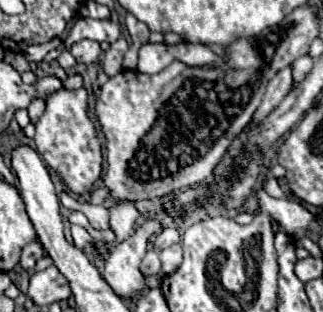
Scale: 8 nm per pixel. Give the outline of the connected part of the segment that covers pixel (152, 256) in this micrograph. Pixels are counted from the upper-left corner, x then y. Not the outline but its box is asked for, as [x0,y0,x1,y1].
[141,251,161,277]

